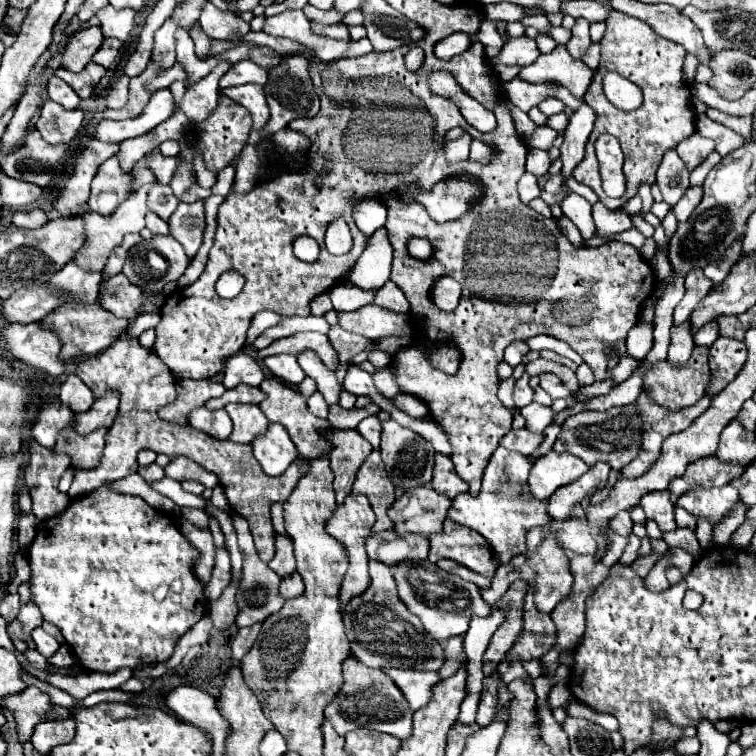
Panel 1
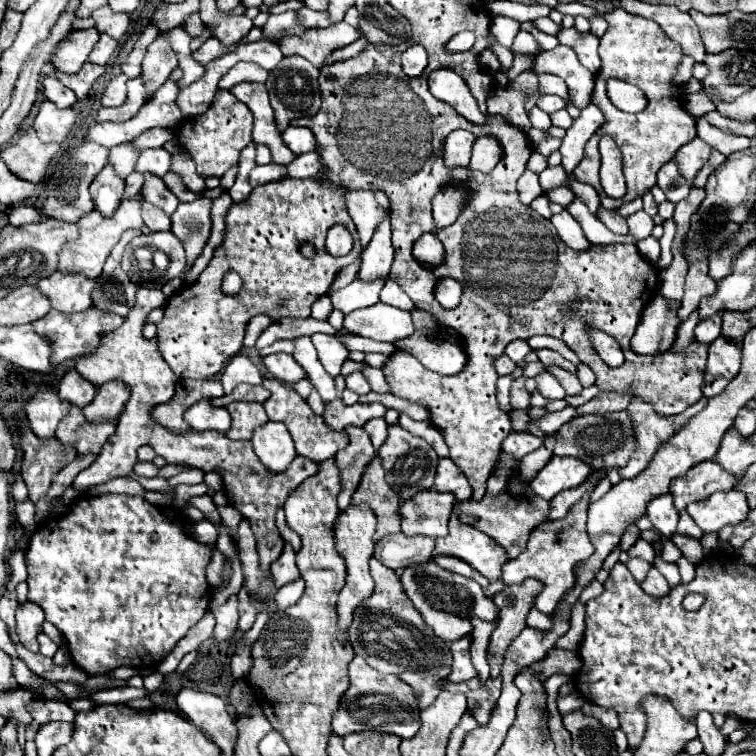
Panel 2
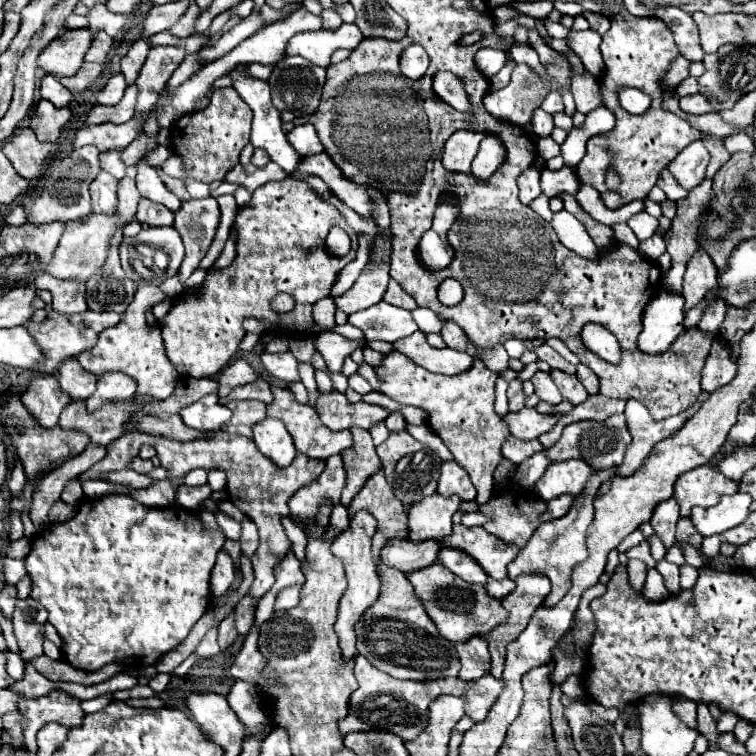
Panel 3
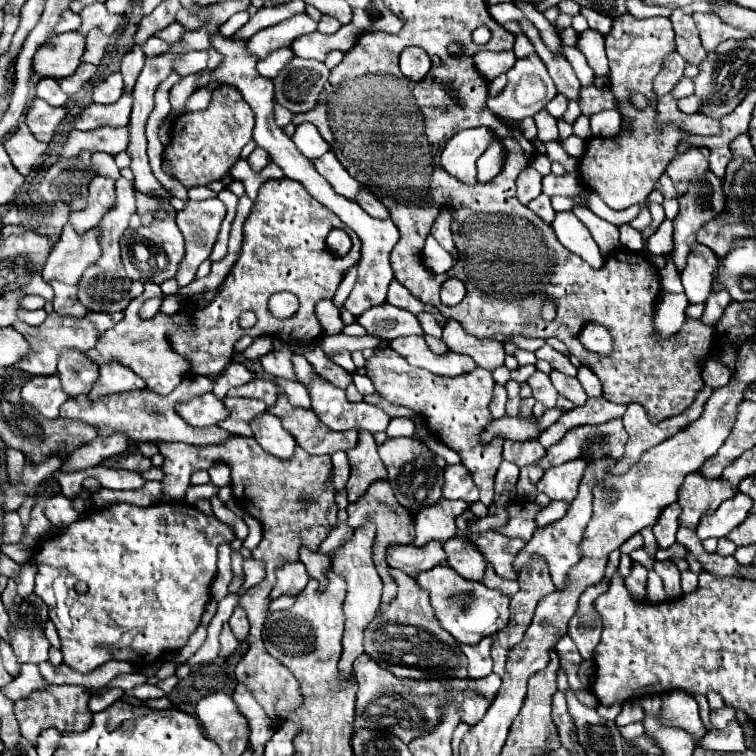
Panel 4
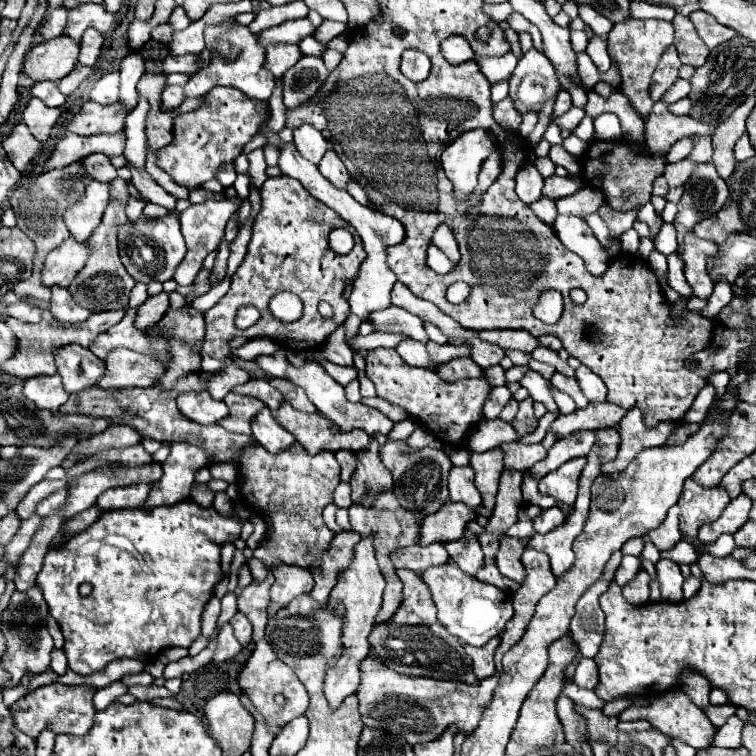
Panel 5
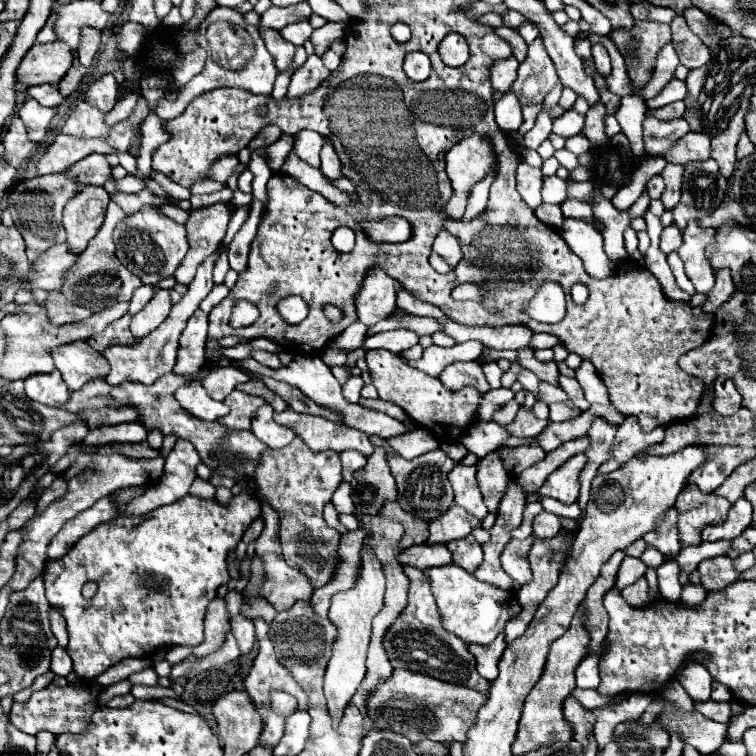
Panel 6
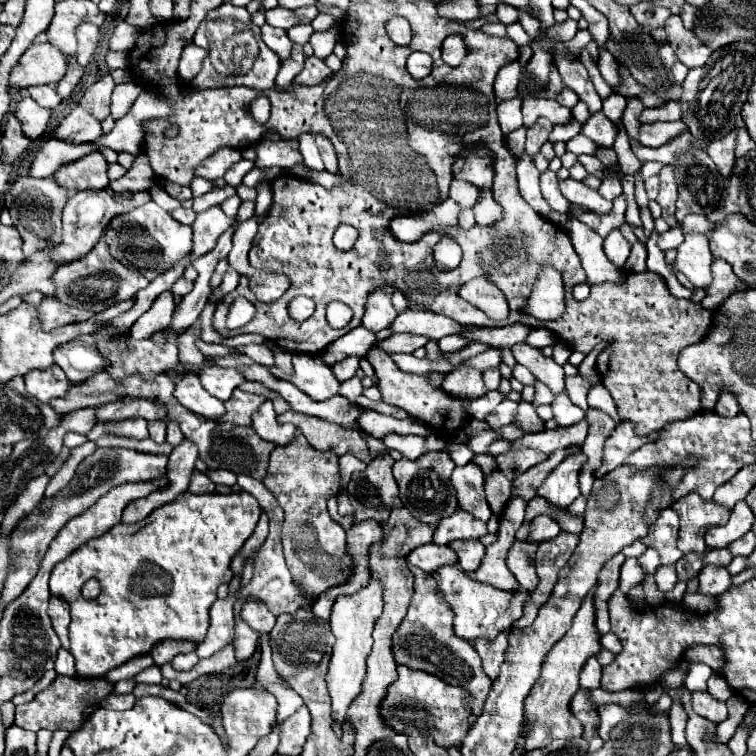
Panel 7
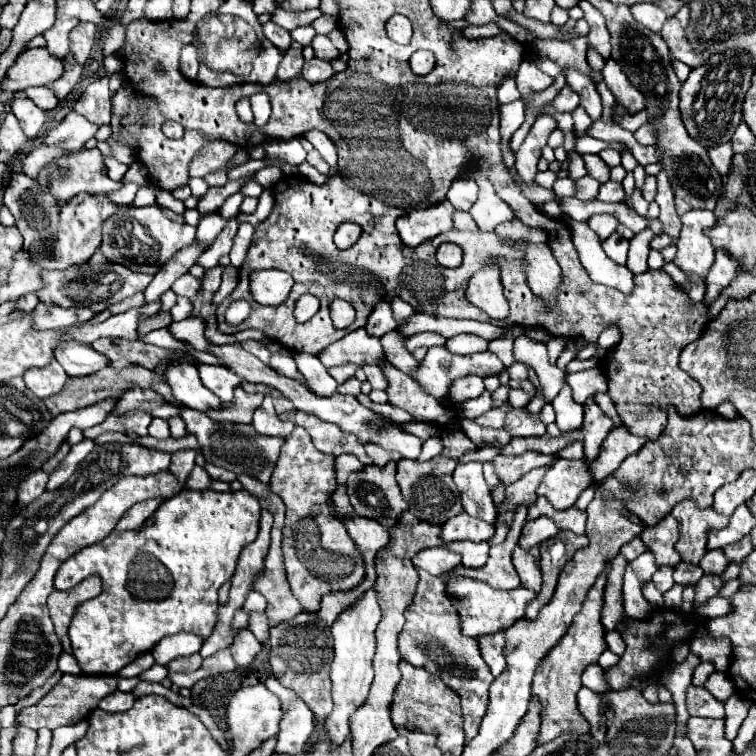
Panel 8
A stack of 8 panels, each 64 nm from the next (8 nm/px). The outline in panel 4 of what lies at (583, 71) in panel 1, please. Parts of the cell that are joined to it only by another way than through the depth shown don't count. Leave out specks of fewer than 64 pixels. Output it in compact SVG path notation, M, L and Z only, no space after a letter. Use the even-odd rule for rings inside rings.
M588 86L588 88L582 88L580 108L582 108L582 114L592 116L602 110L618 110L618 100L612 92L602 92L594 86Z

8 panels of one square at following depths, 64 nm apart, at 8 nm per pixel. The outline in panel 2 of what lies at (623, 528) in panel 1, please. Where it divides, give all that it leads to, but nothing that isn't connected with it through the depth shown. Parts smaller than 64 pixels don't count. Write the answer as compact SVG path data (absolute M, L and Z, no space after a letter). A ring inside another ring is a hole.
M632 524L632 528L628 528L628 532L624 534L624 540L620 542L620 550L628 550L630 546L634 546L634 542L640 538L640 530L638 530L638 526L636 524Z

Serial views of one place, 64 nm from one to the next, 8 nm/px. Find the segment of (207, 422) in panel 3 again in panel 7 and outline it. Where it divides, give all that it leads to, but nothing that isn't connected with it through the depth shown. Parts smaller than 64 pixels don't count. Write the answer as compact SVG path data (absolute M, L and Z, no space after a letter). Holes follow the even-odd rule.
M194 370L180 372L180 376L176 380L174 396L188 410L192 410L192 412L196 412L196 414L200 414L200 416L204 416L208 420L216 420L226 412L224 404L204 390L204 386L200 384L200 378L198 378L198 374Z

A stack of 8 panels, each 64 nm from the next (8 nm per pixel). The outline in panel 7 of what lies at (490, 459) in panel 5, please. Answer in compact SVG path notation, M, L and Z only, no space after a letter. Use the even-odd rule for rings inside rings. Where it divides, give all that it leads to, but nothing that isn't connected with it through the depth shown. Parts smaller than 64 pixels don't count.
M496 468L490 478L486 478L486 496L492 512L496 516L502 514L506 502L508 502L508 492L510 492L510 480Z

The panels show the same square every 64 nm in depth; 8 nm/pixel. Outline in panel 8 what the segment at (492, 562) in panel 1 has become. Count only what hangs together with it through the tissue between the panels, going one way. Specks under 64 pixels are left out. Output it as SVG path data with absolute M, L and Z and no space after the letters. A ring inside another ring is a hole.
M516 546L514 554L512 554L512 562L516 566L516 572L518 572L520 580L522 580L522 586L532 588L534 592L540 592L542 572L540 572L540 552L538 552L538 548L522 550L520 546Z

